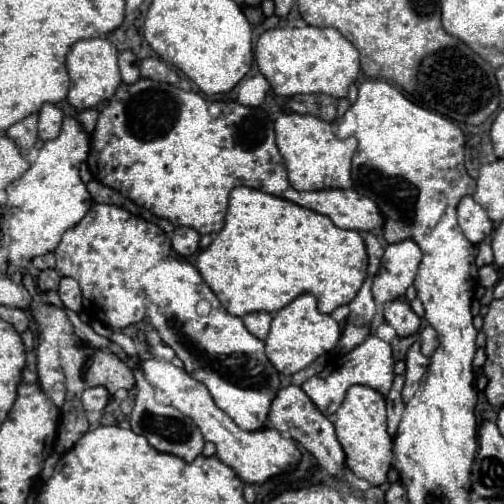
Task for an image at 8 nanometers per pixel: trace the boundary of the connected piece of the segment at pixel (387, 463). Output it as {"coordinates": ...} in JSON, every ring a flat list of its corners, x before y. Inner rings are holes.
{"coordinates":[[356,384,348,390,342,406,336,412,336,436,346,454,346,466,358,476,374,486,386,482,388,468,392,466,392,436,386,430,386,400,380,392,370,386],[384,472,384,478,382,478]]}

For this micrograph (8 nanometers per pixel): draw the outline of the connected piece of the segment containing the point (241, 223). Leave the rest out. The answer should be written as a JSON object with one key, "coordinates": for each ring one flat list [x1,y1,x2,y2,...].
{"coordinates":[[238,186,230,192,230,204,224,228,216,234,212,244,200,252,196,268,220,304,234,316,246,316,250,312,276,312,290,304,296,296,308,292,318,298,318,310,332,314,338,306,350,304,358,294,368,268,368,254,360,232,342,230,334,222,314,210,302,208,284,198,264,194,260,190]]}

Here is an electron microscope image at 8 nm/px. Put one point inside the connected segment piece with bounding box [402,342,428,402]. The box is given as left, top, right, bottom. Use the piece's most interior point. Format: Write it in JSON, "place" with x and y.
{"place":[416,363]}

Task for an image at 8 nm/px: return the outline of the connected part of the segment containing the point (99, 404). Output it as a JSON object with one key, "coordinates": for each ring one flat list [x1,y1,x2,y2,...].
{"coordinates":[[94,386,94,388,88,388,84,390,82,394,82,404,88,412,94,412,94,410,104,410,106,404,112,400,110,392,104,388,104,386]]}

